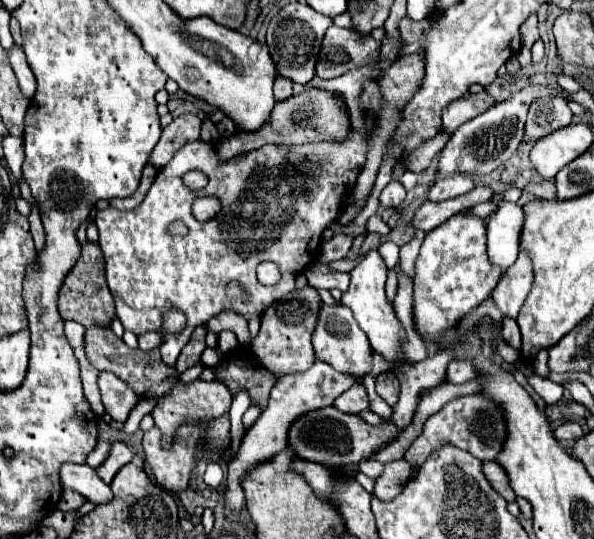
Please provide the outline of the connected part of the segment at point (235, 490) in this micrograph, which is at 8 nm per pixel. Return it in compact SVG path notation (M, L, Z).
M315 361L311 369L303 371L303 373L295 373L295 375L283 375L279 377L279 381L275 383L271 397L269 397L269 405L267 409L261 413L261 417L257 419L257 423L245 433L241 449L235 457L235 461L229 465L229 479L227 479L227 491L225 491L225 499L229 503L231 509L239 511L245 497L243 497L243 489L241 489L241 475L245 475L245 471L265 459L269 459L271 455L275 455L283 445L287 445L287 431L291 427L291 423L295 419L299 419L301 415L307 415L309 411L317 411L323 407L333 405L335 397L341 395L343 391L347 391L353 385L359 385L361 381L351 379L349 375L343 375L339 371L335 371L331 365L323 363L323 361Z

